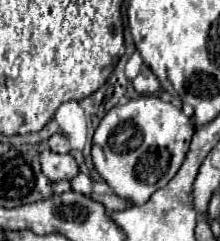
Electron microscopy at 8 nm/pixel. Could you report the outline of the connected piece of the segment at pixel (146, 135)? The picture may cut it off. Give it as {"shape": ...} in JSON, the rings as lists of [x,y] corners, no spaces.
{"shape":[[[139,96],[125,104],[113,106],[101,120],[101,124],[95,130],[91,156],[93,166],[101,174],[101,178],[109,184],[113,194],[117,194],[123,200],[129,200],[133,204],[143,204],[149,200],[149,196],[157,190],[167,186],[167,182],[177,174],[179,166],[185,160],[185,154],[189,150],[191,136],[195,132],[195,126],[191,118],[187,118],[181,108],[173,106],[171,102],[163,102],[159,96]]]}

